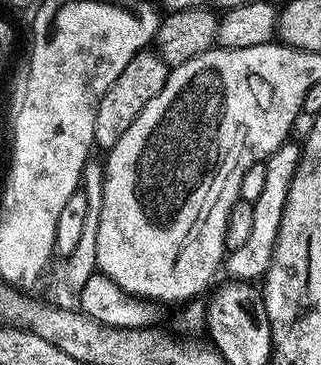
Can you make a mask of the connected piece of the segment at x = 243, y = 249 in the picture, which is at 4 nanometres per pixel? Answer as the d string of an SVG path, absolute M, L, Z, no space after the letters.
M288 140L270 155L263 166L265 174L263 176L263 184L258 198L254 199L253 212L253 228L249 238L244 242L240 248L232 250L228 253L225 266L228 273L231 275L233 271L237 272L232 276L234 279L243 282L253 282L263 274L264 269L267 268L268 261L273 255L276 238L279 234L280 220L282 219L282 212L284 210L287 194L292 179L295 177L297 167L301 157L301 146Z

